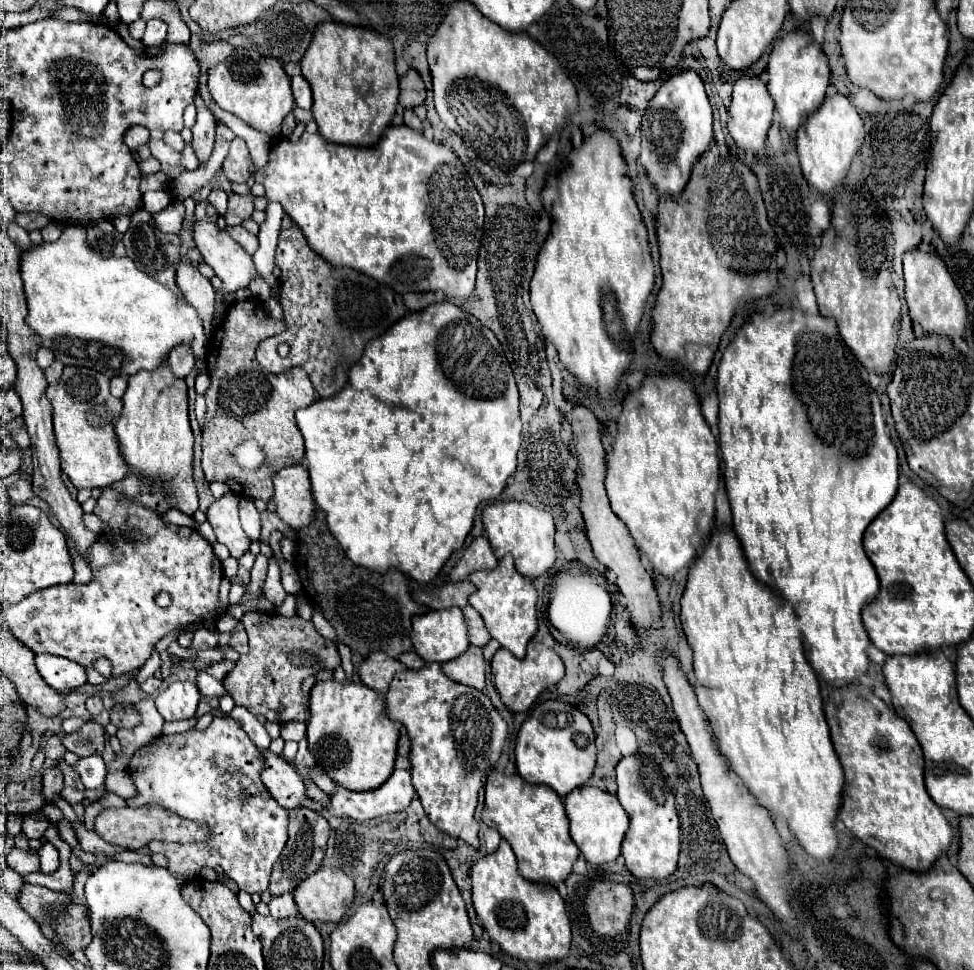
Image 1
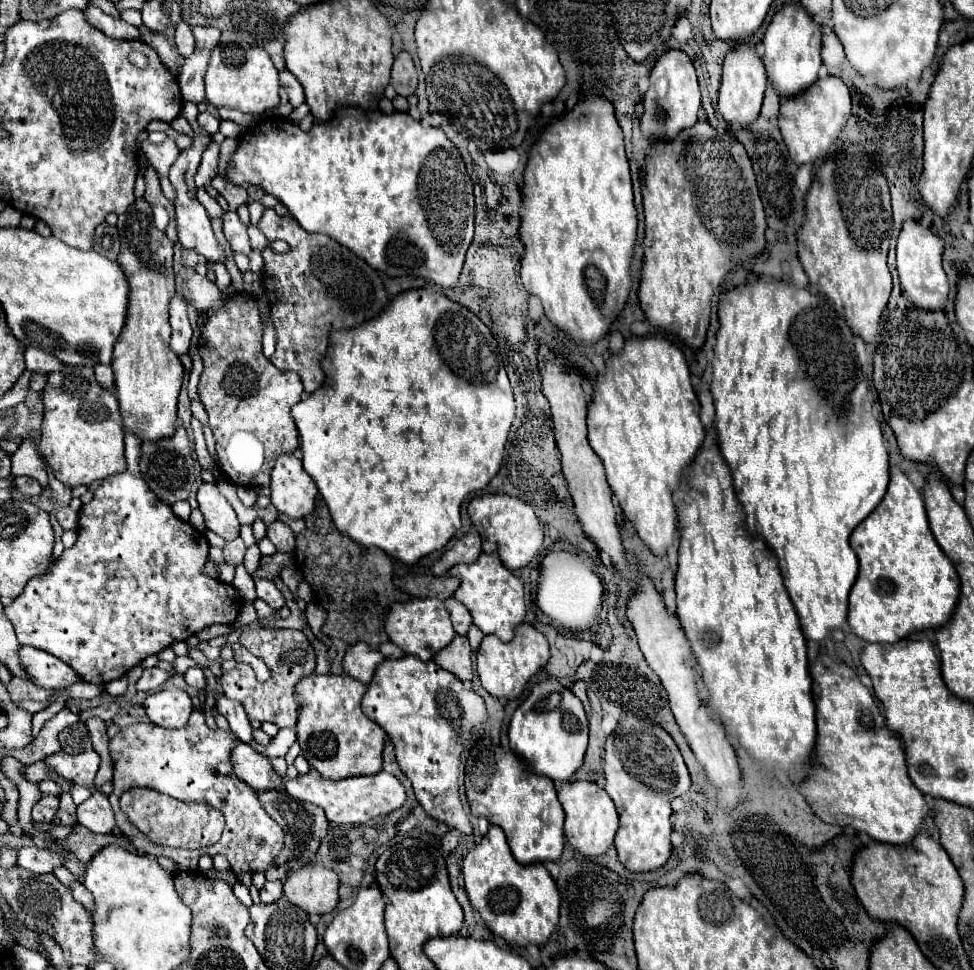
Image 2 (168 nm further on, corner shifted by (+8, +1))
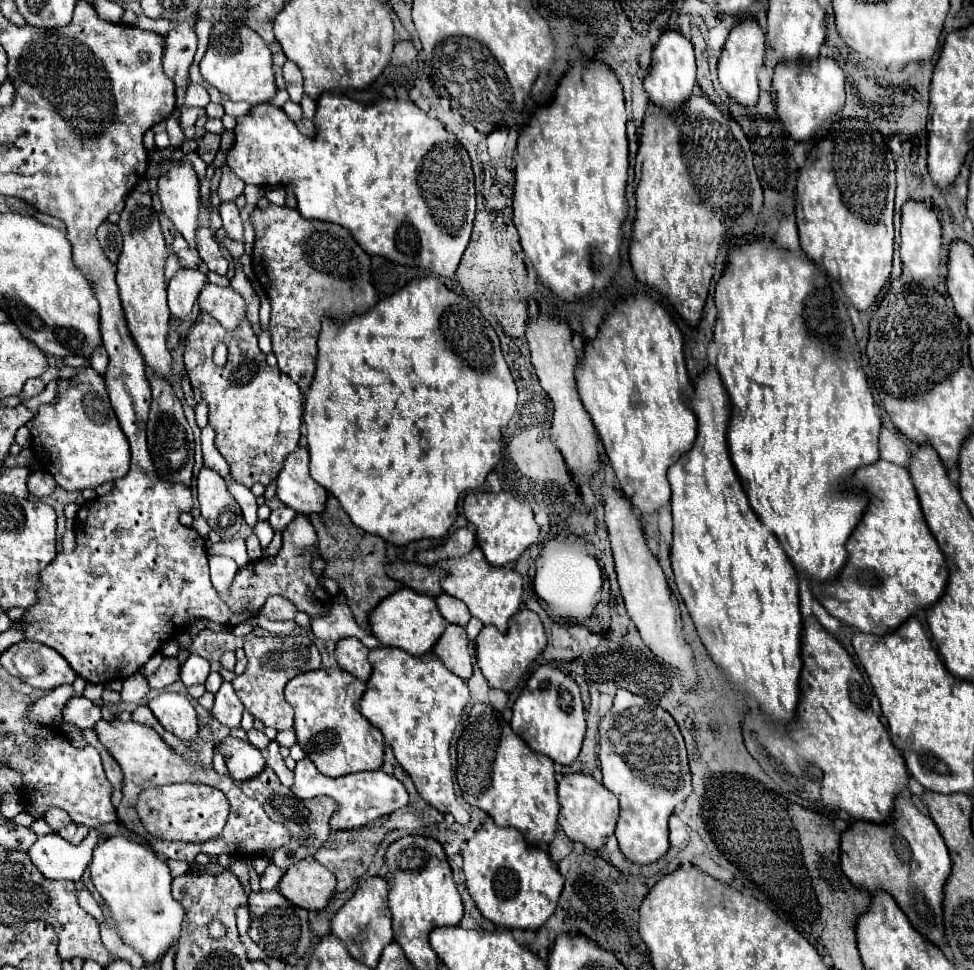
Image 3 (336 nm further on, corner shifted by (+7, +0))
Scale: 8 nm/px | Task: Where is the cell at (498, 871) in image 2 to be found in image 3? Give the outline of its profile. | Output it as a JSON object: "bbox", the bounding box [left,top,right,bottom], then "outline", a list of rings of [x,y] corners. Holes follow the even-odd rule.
{"bbox":[462,816,562,930],"outline":[[[488,816],[462,850],[466,888],[482,916],[498,926],[538,930],[556,910],[562,892],[562,874],[546,850],[530,846],[516,828],[500,828]]]}

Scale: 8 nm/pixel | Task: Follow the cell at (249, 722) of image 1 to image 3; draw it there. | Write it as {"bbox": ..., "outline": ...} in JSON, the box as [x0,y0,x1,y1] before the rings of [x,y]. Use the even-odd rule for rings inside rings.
{"bbox":[210,682,244,728],"outline":[[[222,682],[220,690],[216,692],[216,698],[214,698],[214,708],[210,712],[212,712],[212,716],[220,724],[224,724],[228,728],[240,726],[244,704],[236,696],[236,692],[234,692],[234,688],[232,688],[230,682]]]}

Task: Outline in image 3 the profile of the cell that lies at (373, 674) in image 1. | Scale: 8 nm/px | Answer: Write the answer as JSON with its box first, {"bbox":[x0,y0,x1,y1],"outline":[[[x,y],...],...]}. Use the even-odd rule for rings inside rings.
{"bbox":[336,638,372,682],"outline":[[[344,638],[336,644],[336,660],[340,668],[354,674],[362,682],[366,682],[372,674],[372,666],[368,662],[368,648],[356,638]]]}

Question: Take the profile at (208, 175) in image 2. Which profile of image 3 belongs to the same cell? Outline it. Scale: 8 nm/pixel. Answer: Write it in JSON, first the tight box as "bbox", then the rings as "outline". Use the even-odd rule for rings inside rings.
{"bbox":[196,132,220,164],"outline":[[[206,132],[202,138],[196,138],[196,144],[198,144],[198,156],[206,162],[206,164],[212,164],[216,152],[218,152],[218,146],[220,146],[220,134],[212,134],[212,132]]]}

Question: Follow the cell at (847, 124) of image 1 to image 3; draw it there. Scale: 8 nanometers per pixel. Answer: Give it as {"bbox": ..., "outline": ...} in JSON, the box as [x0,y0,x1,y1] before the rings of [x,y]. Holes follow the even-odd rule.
{"bbox":[772,58,846,142],"outline":[[[816,58],[810,62],[778,62],[772,78],[772,96],[776,112],[796,142],[810,140],[822,122],[834,116],[846,100],[844,72],[834,58]]]}

